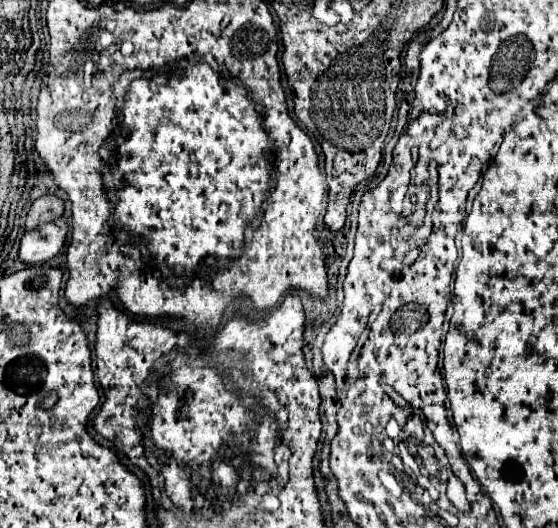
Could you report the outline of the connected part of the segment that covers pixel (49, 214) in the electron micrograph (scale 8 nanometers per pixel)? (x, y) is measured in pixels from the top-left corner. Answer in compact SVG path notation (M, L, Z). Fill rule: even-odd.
M44 195L36 199L26 215L26 229L34 229L38 223L54 221L62 217L64 213L64 201L58 199L56 195Z

